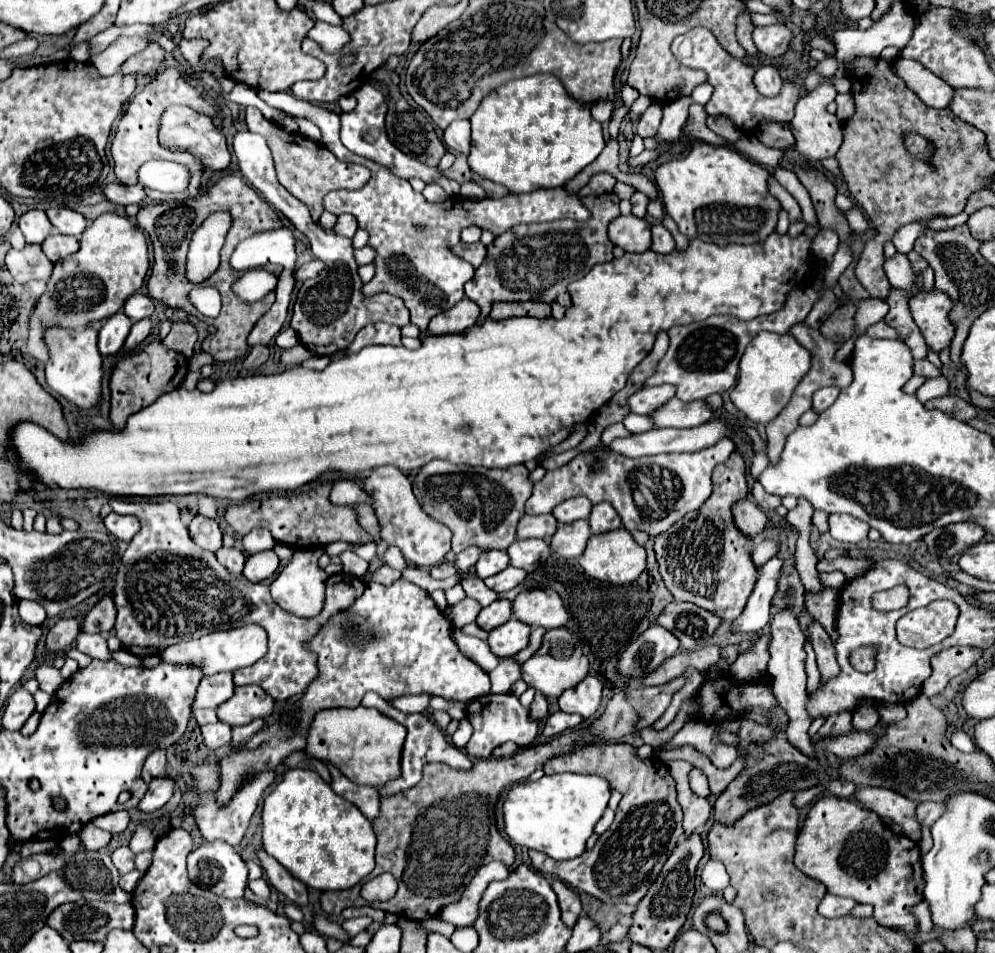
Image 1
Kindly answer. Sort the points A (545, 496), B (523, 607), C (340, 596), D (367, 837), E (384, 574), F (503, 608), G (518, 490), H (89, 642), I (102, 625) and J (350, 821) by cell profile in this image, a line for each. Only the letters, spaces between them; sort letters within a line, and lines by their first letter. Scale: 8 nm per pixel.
A
B
C
D J
E
F
G
H
I

